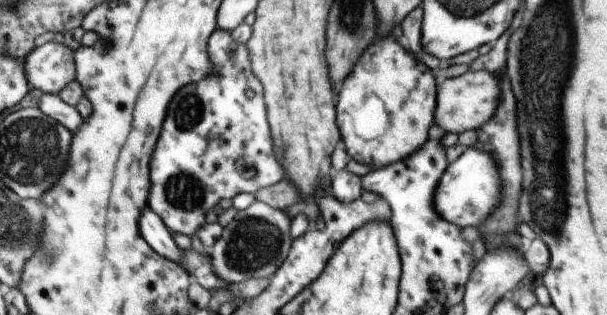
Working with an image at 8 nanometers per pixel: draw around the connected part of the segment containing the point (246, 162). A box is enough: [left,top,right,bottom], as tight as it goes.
[149,29,287,237]

